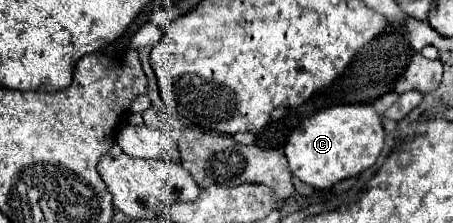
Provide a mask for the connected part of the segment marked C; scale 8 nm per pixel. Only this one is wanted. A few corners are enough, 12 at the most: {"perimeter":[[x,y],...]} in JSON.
{"perimeter":[[372,105],[324,107],[284,145],[292,175],[330,189],[384,147]]}

